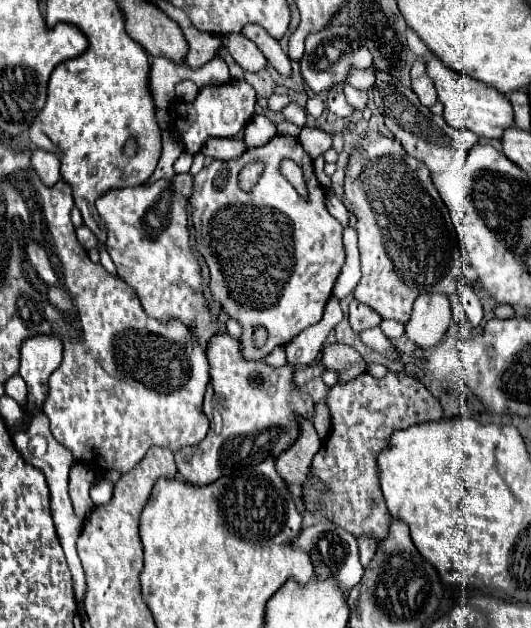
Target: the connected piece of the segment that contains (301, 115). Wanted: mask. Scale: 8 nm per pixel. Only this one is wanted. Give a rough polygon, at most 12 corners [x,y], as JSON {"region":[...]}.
{"region":[[294,101],[282,107],[286,121],[304,127],[306,113]]}

